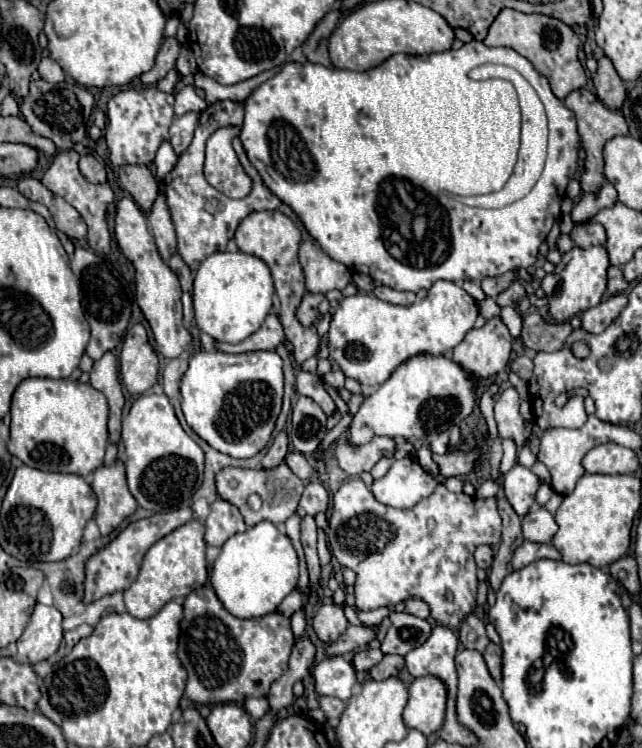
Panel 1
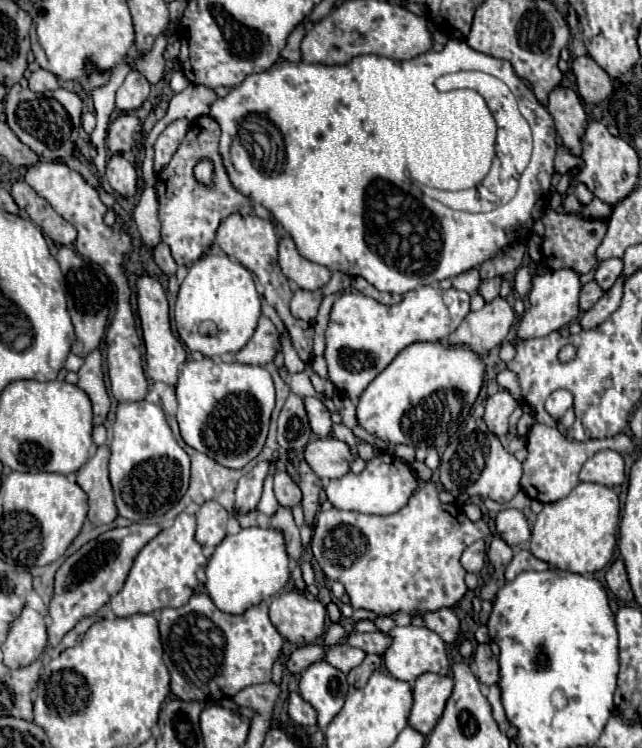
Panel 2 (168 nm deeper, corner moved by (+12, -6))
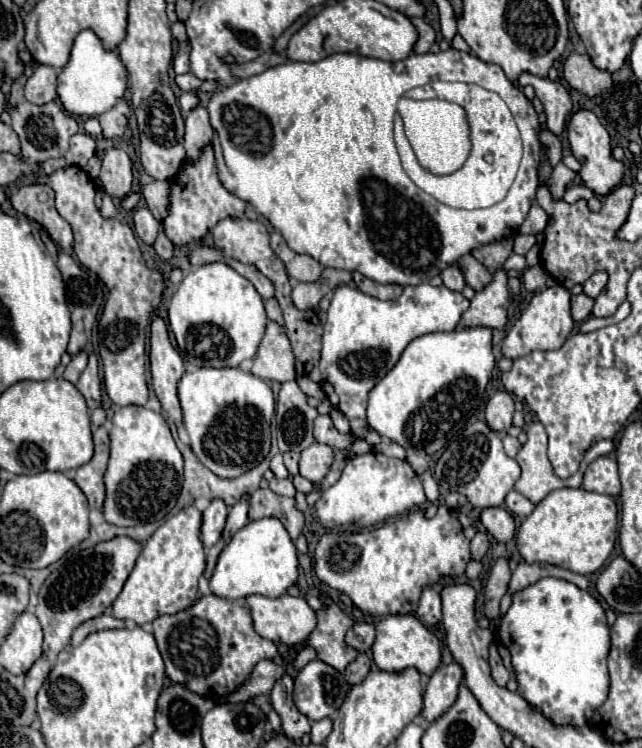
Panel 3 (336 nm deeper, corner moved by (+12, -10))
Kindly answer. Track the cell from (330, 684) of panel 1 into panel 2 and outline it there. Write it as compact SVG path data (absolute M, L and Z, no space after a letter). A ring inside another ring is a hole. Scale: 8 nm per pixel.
M318 661L314 665L310 665L302 677L300 677L300 695L312 703L312 707L318 711L318 729L324 731L324 727L334 719L334 715L340 711L344 699L348 693L348 683L346 683L346 675L342 671L336 671L336 667L332 667L326 661Z

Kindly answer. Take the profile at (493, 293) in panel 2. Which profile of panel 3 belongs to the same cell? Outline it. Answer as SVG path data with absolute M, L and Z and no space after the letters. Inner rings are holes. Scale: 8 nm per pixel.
M464 255L464 257L458 259L454 265L464 271L466 283L468 283L474 291L478 291L480 287L484 287L484 283L488 283L488 279L492 277L492 275L488 273L488 269L486 269L480 261L476 261L472 255Z

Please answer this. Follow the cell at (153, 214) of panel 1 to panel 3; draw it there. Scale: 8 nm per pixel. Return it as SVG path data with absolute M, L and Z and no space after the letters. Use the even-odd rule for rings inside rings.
M140 207L140 209L134 211L134 231L136 231L136 235L144 243L152 245L154 239L156 239L156 235L158 235L158 231L160 231L160 223L152 217L150 209Z

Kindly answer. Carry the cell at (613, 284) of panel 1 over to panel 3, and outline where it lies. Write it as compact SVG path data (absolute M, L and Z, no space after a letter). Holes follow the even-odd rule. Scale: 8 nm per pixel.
M584 293L574 295L574 297L570 299L572 319L574 319L576 323L586 321L586 319L592 315L592 305L594 305L594 301L592 301L592 299L588 299L588 295L584 295Z

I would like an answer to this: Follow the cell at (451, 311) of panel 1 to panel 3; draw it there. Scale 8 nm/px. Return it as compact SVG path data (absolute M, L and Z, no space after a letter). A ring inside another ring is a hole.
M428 283L408 285L398 299L386 301L370 297L350 285L336 287L324 323L322 357L318 367L326 397L334 409L346 415L352 435L358 439L366 437L370 429L366 421L368 393L396 365L406 345L424 333L454 331L462 313L468 309L468 303L470 301L462 293Z

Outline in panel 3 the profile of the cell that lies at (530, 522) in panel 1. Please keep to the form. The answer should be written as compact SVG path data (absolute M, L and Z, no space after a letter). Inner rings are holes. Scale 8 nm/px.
M488 507L488 509L482 509L480 523L486 527L488 533L492 533L502 543L514 539L514 535L516 535L514 517L504 507Z

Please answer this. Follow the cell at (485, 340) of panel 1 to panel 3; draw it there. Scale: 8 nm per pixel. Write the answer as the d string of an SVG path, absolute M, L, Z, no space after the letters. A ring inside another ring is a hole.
M504 267L496 269L492 273L492 281L484 285L476 295L470 299L468 311L462 315L460 327L490 327L490 329L502 329L508 321L508 305L510 305L510 293L508 293L508 273Z

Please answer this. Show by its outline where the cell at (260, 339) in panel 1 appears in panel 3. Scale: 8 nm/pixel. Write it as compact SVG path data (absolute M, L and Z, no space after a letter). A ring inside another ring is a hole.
M268 321L266 325L266 335L254 359L252 373L260 379L278 381L278 383L296 379L294 353L292 353L290 339L286 335L286 329L278 325L276 321Z

